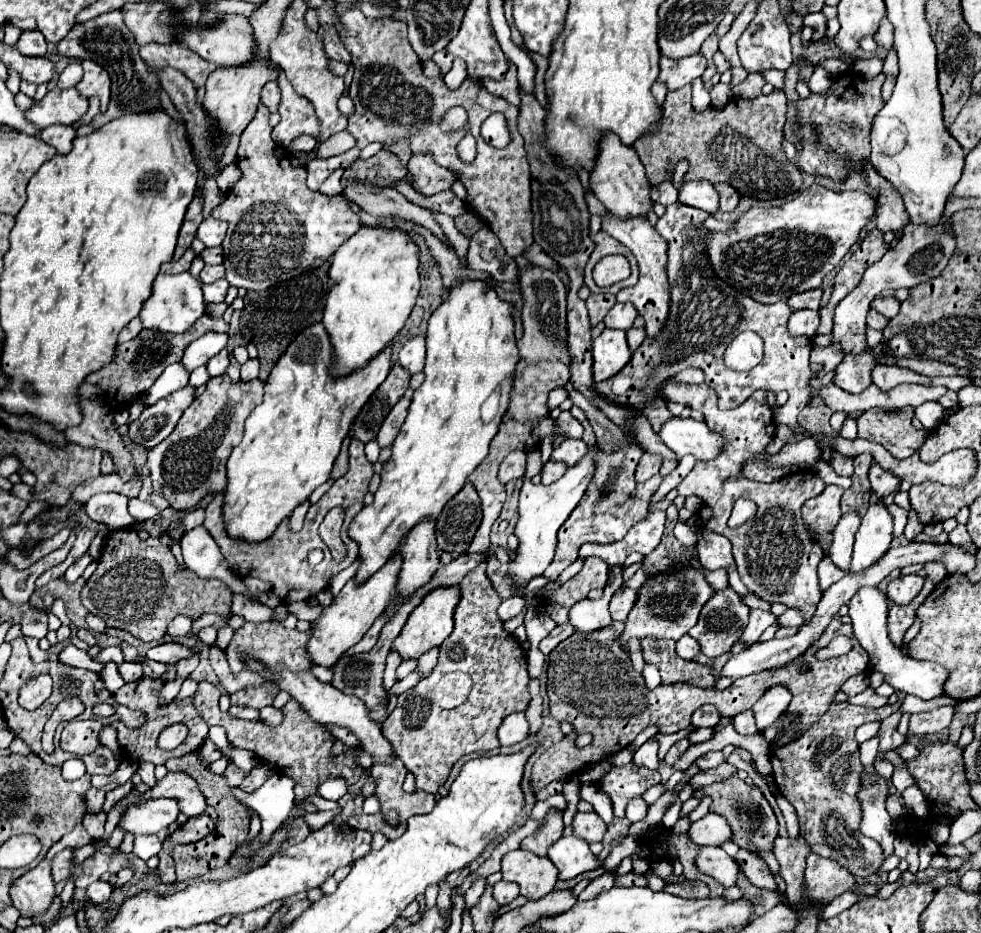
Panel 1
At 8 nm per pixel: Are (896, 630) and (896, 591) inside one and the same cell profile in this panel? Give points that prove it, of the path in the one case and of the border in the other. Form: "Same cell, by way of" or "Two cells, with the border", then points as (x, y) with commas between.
Two cells, with the border (891, 604), (909, 604), (911, 600), (914, 600), (921, 593), (921, 590), (923, 589), (925, 583), (924, 578)

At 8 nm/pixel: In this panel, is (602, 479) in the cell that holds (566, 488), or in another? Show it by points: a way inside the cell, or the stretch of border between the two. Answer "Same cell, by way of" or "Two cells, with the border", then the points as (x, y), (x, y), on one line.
Two cells, with the border (561, 528), (585, 495), (585, 490), (593, 477), (593, 456), (596, 455), (596, 449), (594, 448)

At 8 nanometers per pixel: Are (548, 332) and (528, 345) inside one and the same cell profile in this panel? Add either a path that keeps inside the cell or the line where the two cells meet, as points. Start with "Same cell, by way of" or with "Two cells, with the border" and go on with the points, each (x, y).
Same cell, by way of (539, 344)

